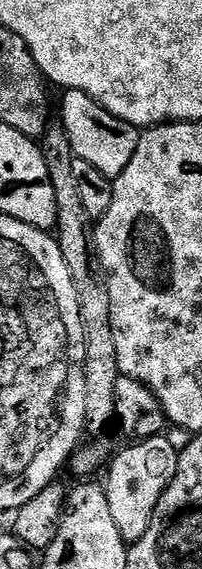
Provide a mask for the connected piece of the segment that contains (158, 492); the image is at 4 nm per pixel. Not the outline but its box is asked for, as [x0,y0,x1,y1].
[104,435,179,543]

